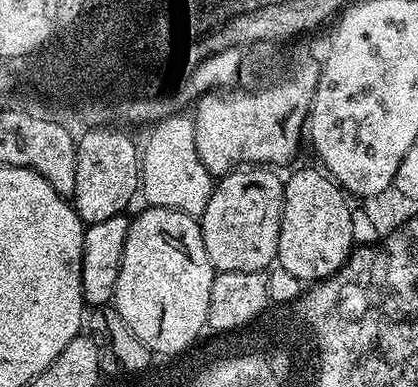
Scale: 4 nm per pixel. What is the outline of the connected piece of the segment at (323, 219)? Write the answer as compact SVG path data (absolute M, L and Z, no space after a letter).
M315 167L293 172L283 184L277 263L300 281L318 281L337 273L353 250L352 204L347 204L348 196L334 179Z

